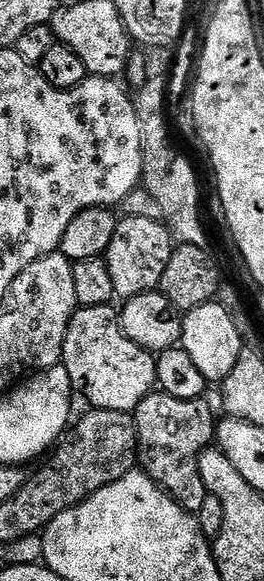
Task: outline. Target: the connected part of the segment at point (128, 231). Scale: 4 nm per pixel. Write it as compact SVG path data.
M123 216L105 256L115 298L129 299L155 292L162 284L164 267L168 267L168 259L172 259L175 244L170 230L161 220Z

